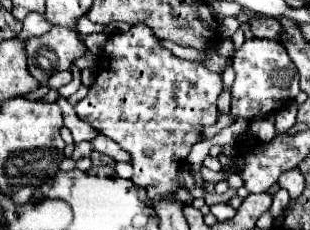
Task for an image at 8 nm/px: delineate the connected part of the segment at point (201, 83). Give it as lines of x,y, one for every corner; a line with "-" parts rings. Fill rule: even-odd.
135,23
125,33
111,35
103,47
103,57
97,65
95,83
89,87
87,97
75,105
79,119
89,123
97,133
113,139
133,157
133,183
147,189
149,199
161,199
161,195
173,195
173,199
191,203
193,197
177,183
177,169
187,159
193,143
199,141
199,129
217,121
217,97
223,91
219,73
209,73
201,63
191,63
175,57
165,49
145,23

